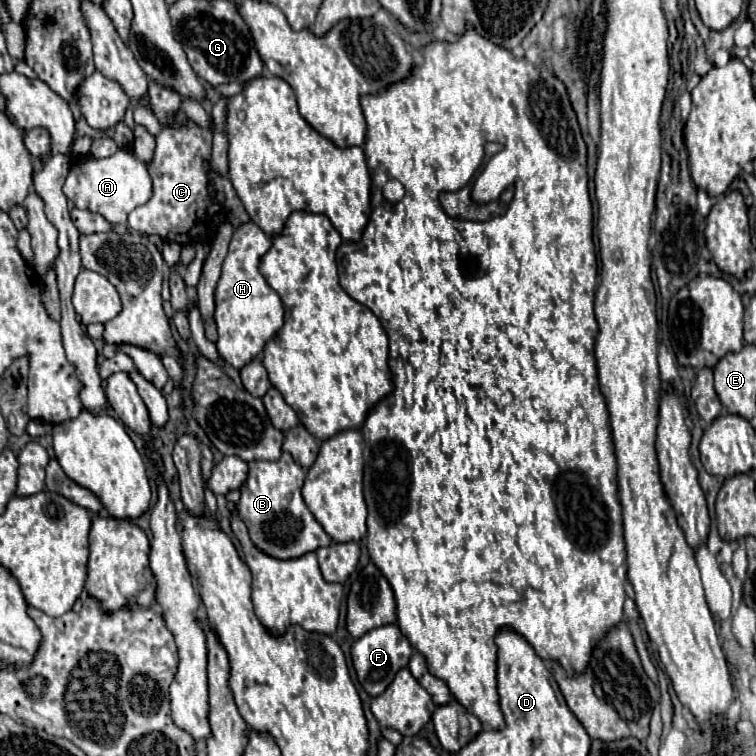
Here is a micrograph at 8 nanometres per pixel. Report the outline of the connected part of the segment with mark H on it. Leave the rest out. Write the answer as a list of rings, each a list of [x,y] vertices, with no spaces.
[[[253,220],[237,226],[221,266],[221,278],[215,286],[215,324],[219,332],[217,350],[221,358],[237,370],[243,368],[247,360],[257,358],[263,344],[283,326],[283,302],[259,272],[259,260],[269,246],[269,236]]]

